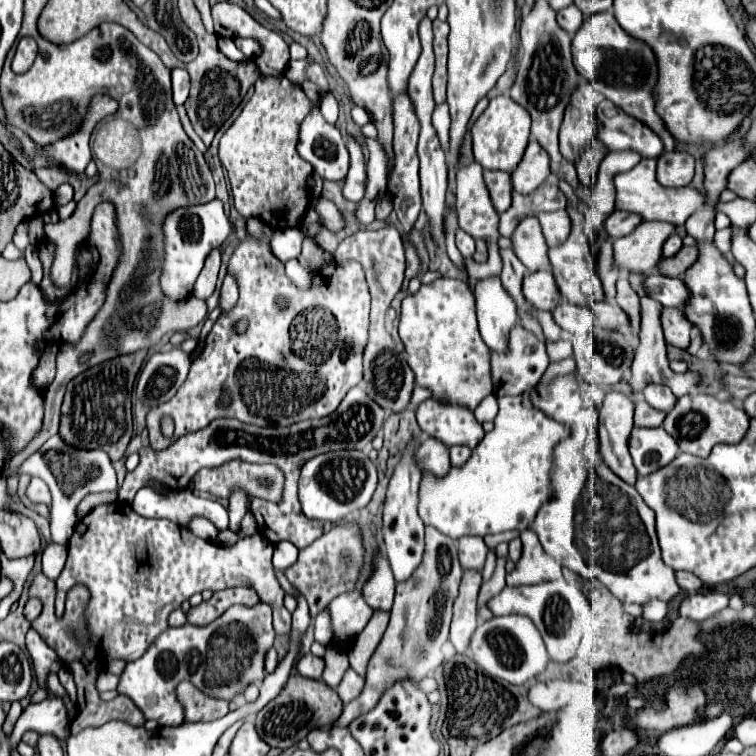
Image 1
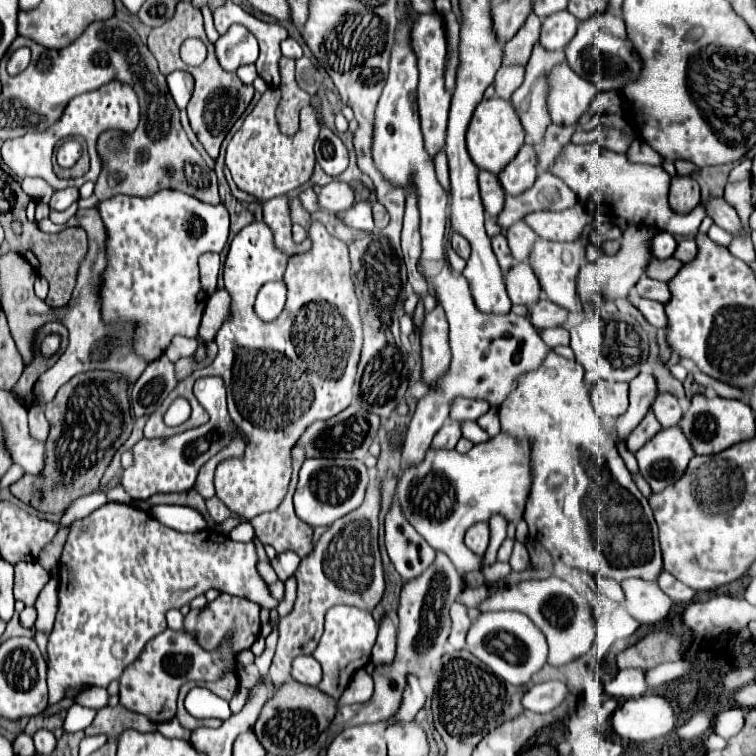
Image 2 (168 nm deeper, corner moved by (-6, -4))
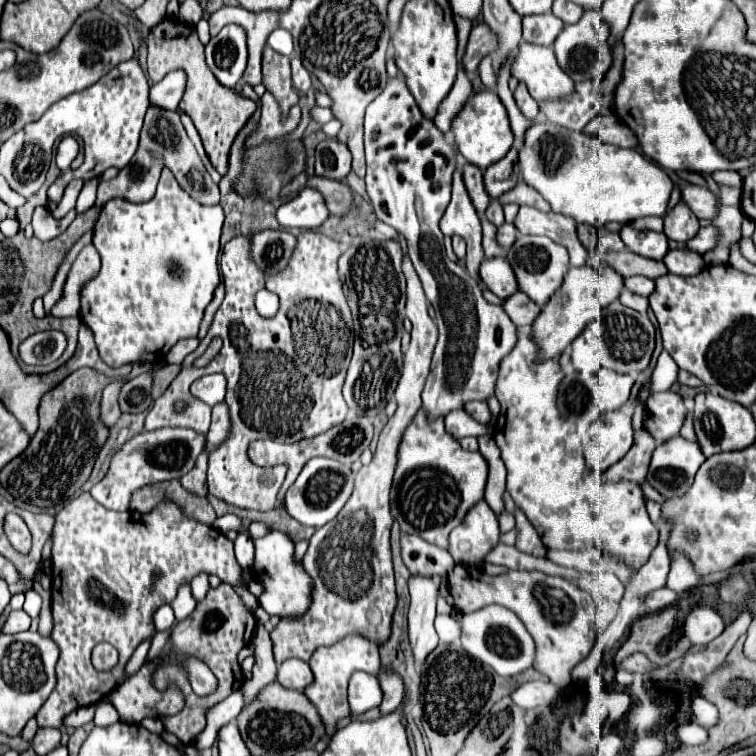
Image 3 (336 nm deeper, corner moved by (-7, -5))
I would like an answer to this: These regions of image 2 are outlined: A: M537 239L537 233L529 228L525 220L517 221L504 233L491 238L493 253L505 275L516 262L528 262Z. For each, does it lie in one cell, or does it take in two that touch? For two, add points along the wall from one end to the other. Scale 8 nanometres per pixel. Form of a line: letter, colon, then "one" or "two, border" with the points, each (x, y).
A: two, border (504, 232), (511, 256), (515, 262)

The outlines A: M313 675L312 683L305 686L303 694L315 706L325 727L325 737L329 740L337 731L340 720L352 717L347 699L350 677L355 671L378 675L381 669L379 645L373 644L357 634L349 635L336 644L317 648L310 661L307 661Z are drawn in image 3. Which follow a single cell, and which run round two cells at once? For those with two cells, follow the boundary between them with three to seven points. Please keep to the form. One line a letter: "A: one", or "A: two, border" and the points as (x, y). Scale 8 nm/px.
A: one

